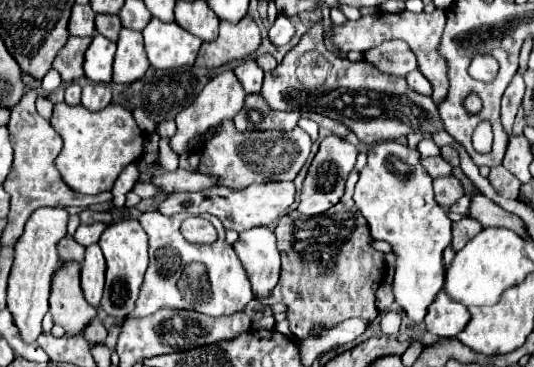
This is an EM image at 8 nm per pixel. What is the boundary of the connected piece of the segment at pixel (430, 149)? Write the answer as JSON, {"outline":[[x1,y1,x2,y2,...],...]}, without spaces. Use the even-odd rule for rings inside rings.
{"outline":[[423,139,423,141,419,143,419,147,417,147,417,149,419,149,419,153,421,153,421,157,423,157,423,159,433,157,433,155,435,155,435,157,439,155,439,147,437,147,431,139]]}

